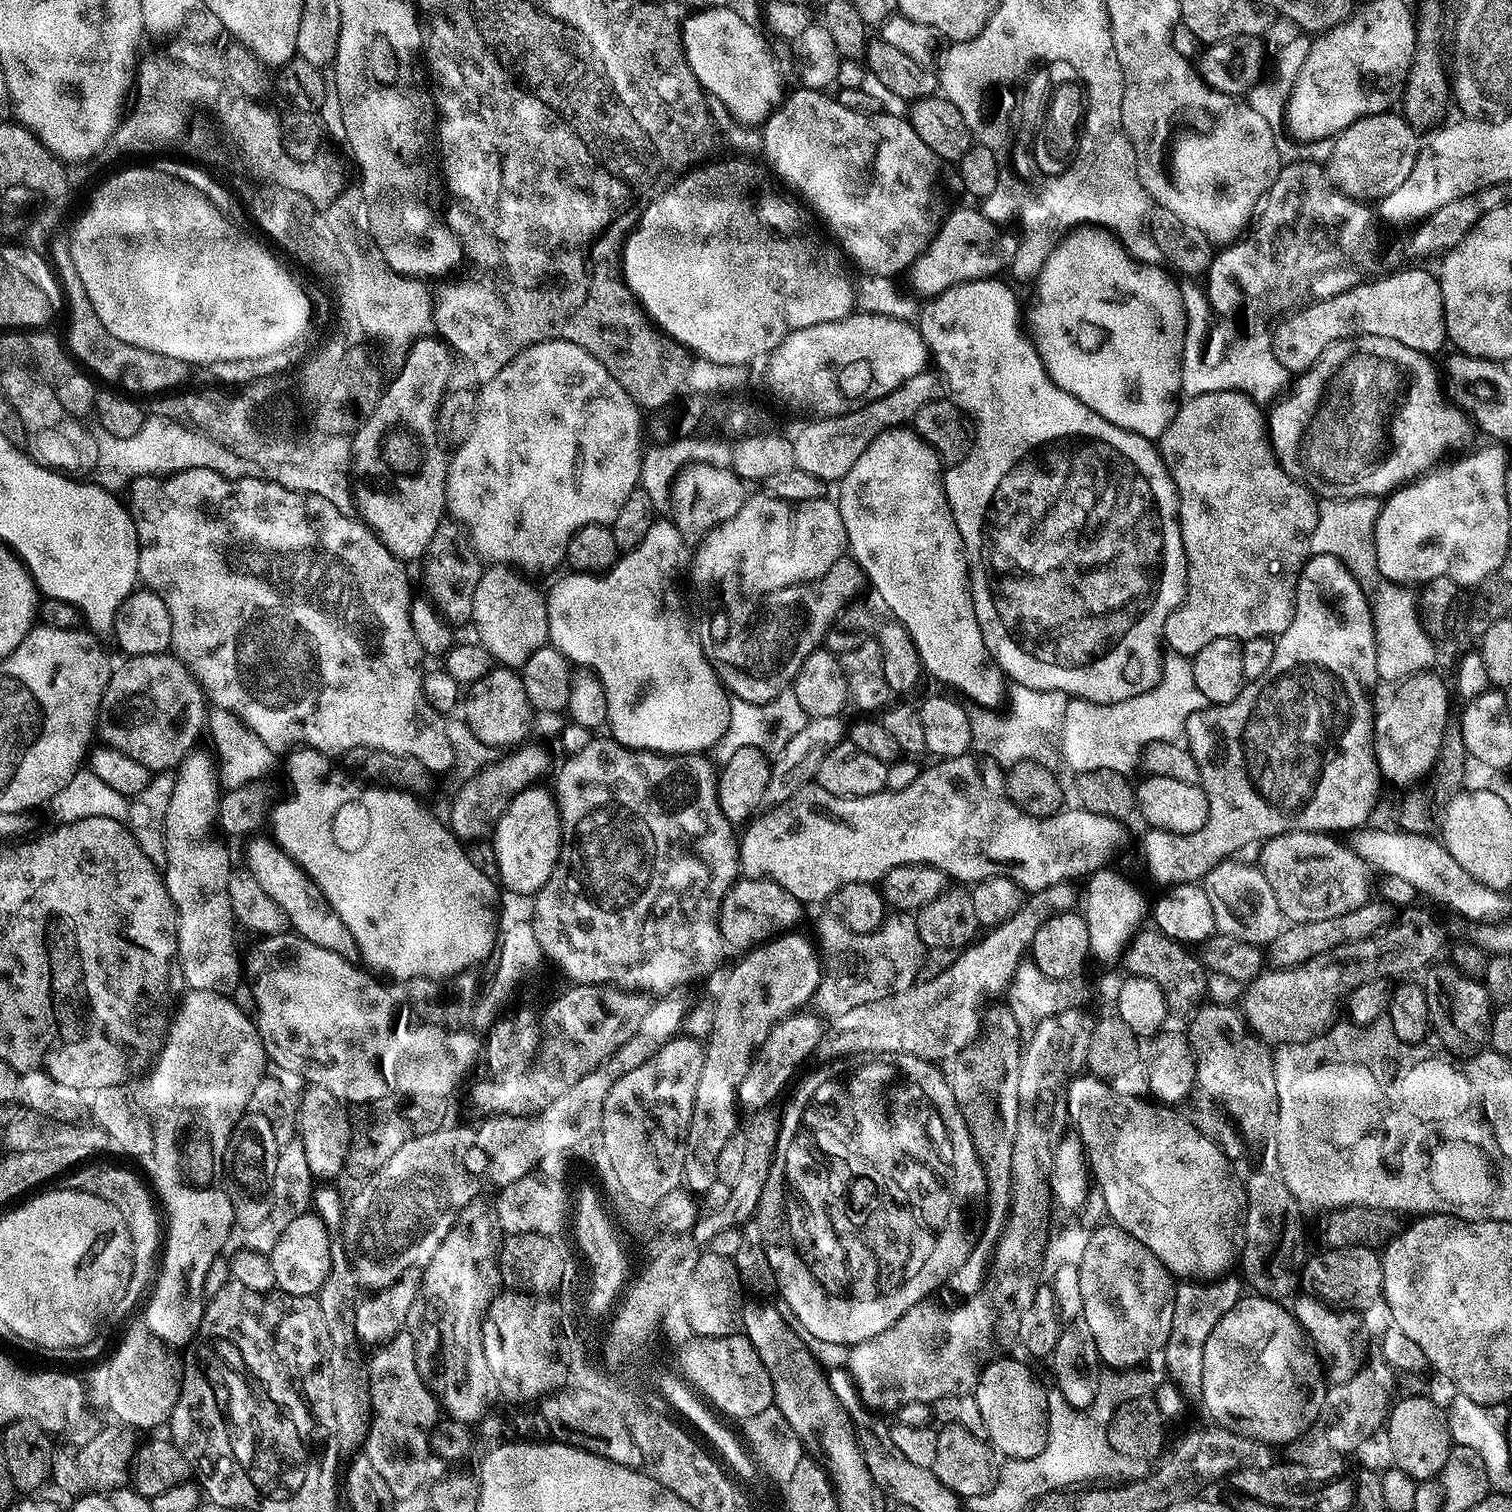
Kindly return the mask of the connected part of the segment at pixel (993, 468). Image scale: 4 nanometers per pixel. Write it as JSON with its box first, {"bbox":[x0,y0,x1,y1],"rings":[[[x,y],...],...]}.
{"bbox":[918,278,1188,704],"rings":[[[1000,278],[966,280],[931,297],[925,304],[928,305],[921,307],[918,312],[918,333],[928,345],[931,359],[937,364],[935,367],[942,373],[952,403],[965,417],[973,416],[976,419],[976,448],[969,447],[960,461],[943,473],[942,479],[944,497],[948,499],[948,509],[952,512],[960,540],[968,540],[962,551],[970,601],[989,657],[995,667],[1021,689],[1062,691],[1069,698],[1089,700],[1095,704],[1122,702],[1150,690],[1160,681],[1164,623],[1184,600],[1184,589],[1188,586],[1188,563],[1184,543],[1179,536],[1176,487],[1164,465],[1164,459],[1160,457],[1159,447],[1144,436],[1138,436],[1130,430],[1120,430],[1114,426],[1114,422],[1106,422],[1094,414],[1094,410],[1078,402],[1078,398],[1066,394],[1066,390],[1062,390],[1048,377],[1036,353],[1036,345],[1018,332],[1016,296]]]}

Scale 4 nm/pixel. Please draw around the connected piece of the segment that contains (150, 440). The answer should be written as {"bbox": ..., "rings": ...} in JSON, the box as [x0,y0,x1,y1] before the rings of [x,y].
{"bbox":[94,414,261,482],"rings":[[[159,414],[149,415],[142,430],[138,430],[138,434],[130,434],[130,438],[114,438],[114,434],[102,427],[97,427],[94,435],[98,446],[99,467],[105,468],[112,476],[125,476],[125,481],[128,482],[137,480],[139,476],[163,478],[191,468],[214,470],[228,480],[261,475],[259,466],[249,457],[234,454],[226,446],[211,440],[209,436],[203,436],[201,432],[194,432],[191,428],[184,428],[178,422],[167,420]]]}

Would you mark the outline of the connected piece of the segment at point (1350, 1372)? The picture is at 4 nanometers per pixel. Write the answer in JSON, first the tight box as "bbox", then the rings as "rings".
{"bbox":[1290,1294,1369,1385],"rings":[[[1307,1294],[1297,1295],[1291,1301],[1290,1311],[1303,1326],[1305,1336],[1308,1337],[1312,1349],[1316,1351],[1327,1383],[1333,1385],[1350,1382],[1350,1378],[1354,1378],[1354,1374],[1358,1374],[1358,1370],[1364,1367],[1369,1355],[1368,1344],[1364,1341],[1365,1317],[1358,1312],[1331,1308],[1329,1304],[1323,1304]]]}

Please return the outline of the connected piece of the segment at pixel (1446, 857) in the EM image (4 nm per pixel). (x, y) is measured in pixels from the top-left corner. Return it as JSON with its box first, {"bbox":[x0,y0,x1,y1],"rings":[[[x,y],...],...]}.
{"bbox":[1350,826,1504,922],"rings":[[[1361,826],[1355,829],[1355,831],[1353,831],[1350,836],[1350,838],[1352,838],[1352,841],[1350,841],[1352,853],[1355,854],[1358,858],[1362,858],[1365,862],[1365,865],[1367,865],[1369,869],[1377,868],[1377,870],[1380,871],[1380,874],[1383,874],[1384,876],[1393,876],[1394,878],[1402,878],[1402,882],[1410,882],[1410,886],[1414,886],[1417,890],[1417,893],[1419,893],[1421,897],[1429,896],[1430,899],[1437,900],[1437,902],[1440,904],[1445,904],[1445,906],[1448,907],[1450,911],[1458,912],[1462,916],[1469,916],[1470,918],[1469,921],[1472,922],[1480,922],[1483,921],[1485,918],[1495,917],[1497,914],[1500,914],[1500,913],[1495,914],[1495,912],[1500,912],[1503,910],[1504,900],[1502,897],[1500,897],[1502,896],[1501,893],[1497,891],[1497,889],[1486,887],[1485,884],[1483,884],[1482,882],[1478,882],[1470,874],[1466,874],[1466,870],[1462,870],[1462,866],[1458,866],[1458,862],[1454,862],[1454,858],[1450,858],[1450,854],[1444,848],[1443,843],[1441,843],[1441,841],[1437,839],[1435,835],[1410,833],[1401,830],[1394,830],[1394,832],[1391,832],[1391,830],[1388,828],[1372,828],[1372,827],[1373,826]]]}

